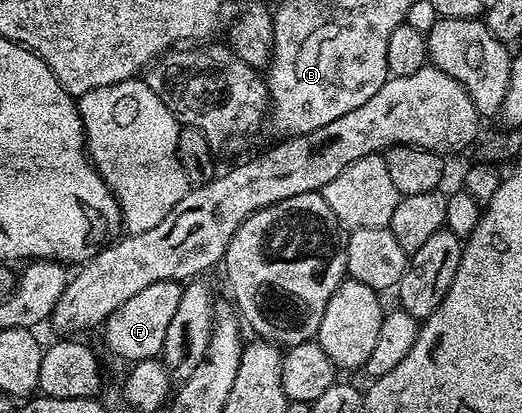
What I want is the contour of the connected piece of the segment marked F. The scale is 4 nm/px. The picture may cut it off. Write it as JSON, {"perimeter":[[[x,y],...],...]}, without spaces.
{"perimeter":[[[160,281],[131,295],[131,299],[127,299],[127,303],[123,303],[123,307],[115,310],[103,323],[106,347],[115,356],[122,357],[125,363],[160,358],[163,338],[167,336],[167,327],[179,308],[182,288],[182,282],[179,281]]]}

